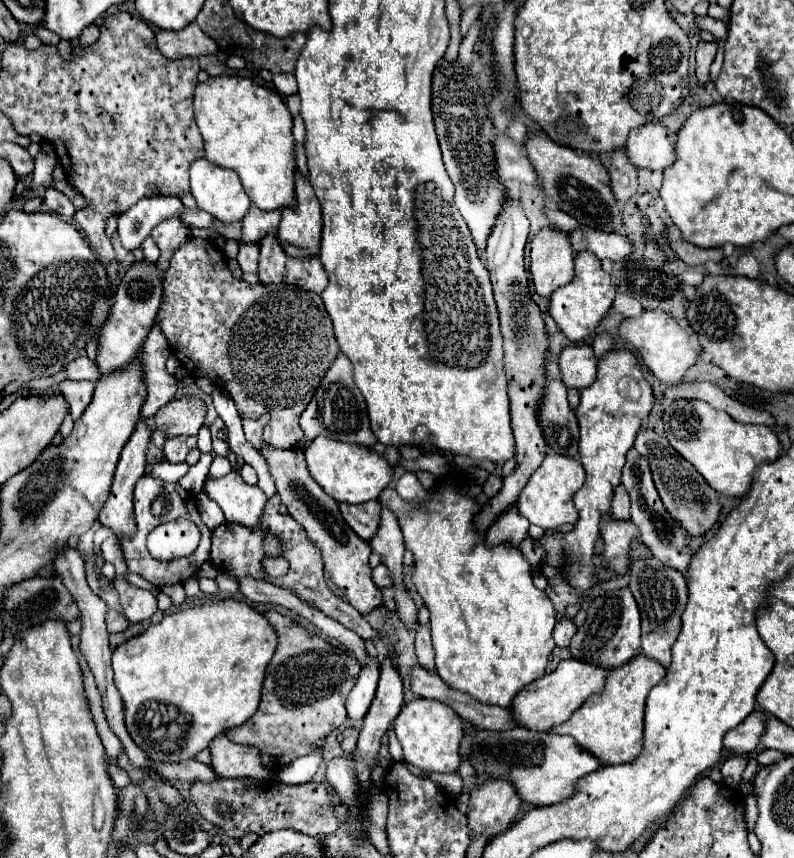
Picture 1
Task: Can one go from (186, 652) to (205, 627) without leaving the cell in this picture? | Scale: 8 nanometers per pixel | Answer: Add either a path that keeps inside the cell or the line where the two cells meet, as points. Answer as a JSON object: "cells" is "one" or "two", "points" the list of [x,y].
{"cells":"one","points":[[199,642]]}

